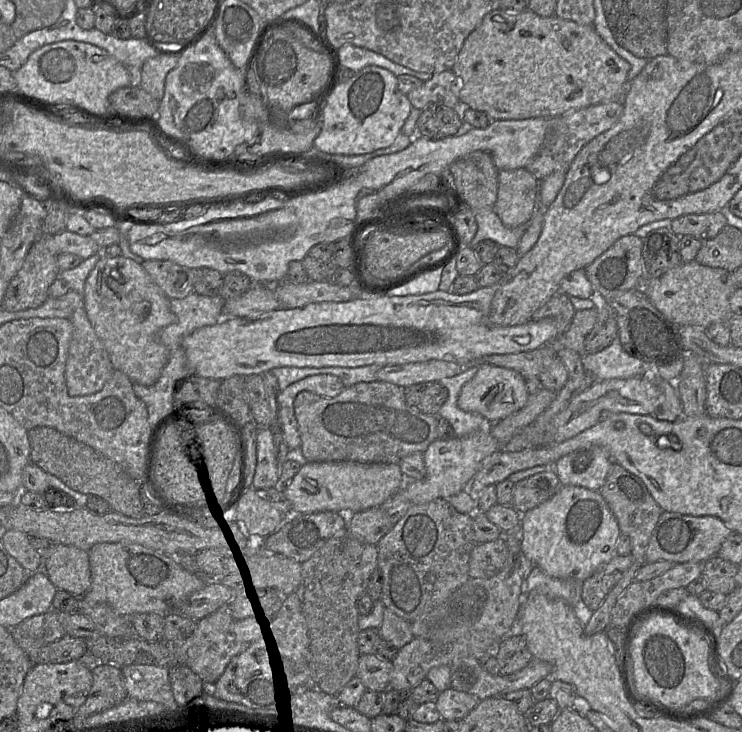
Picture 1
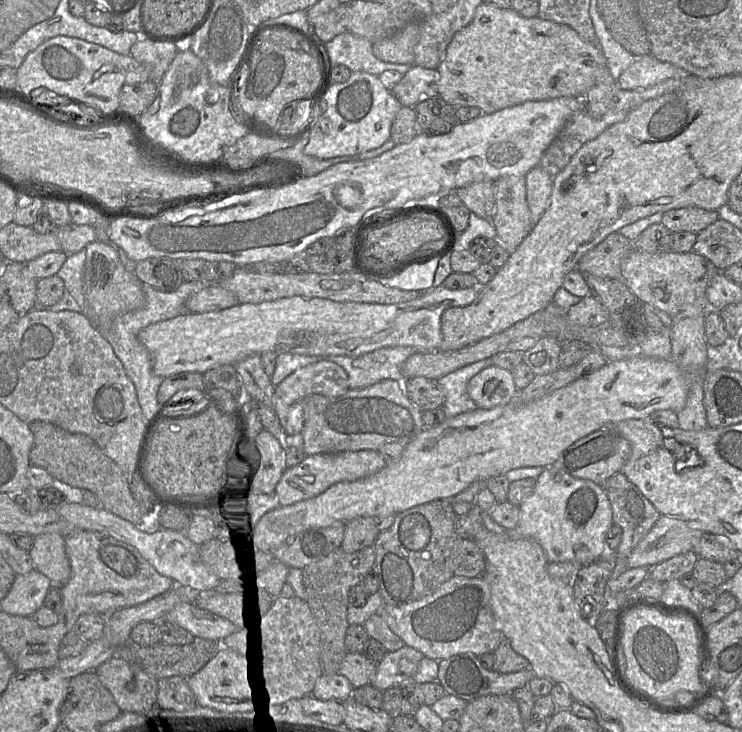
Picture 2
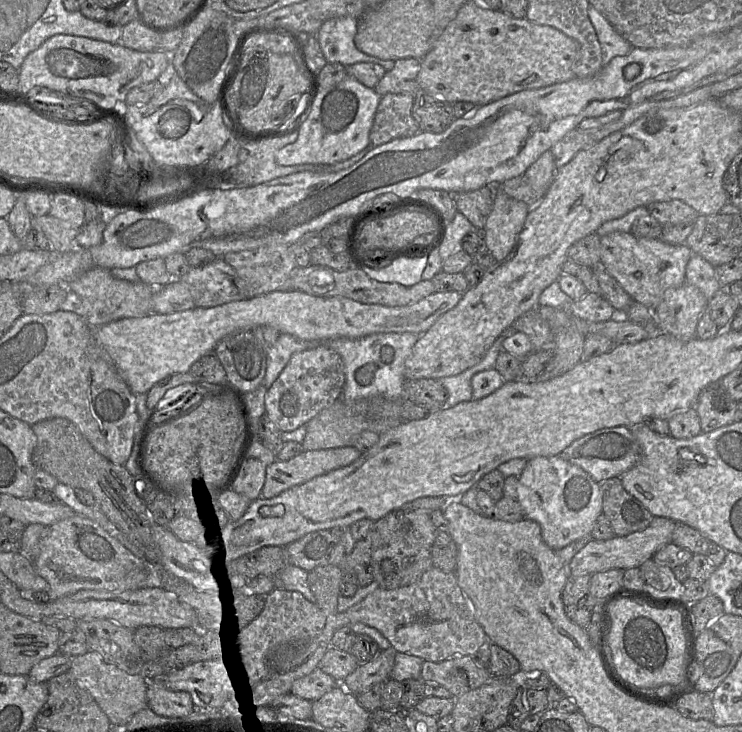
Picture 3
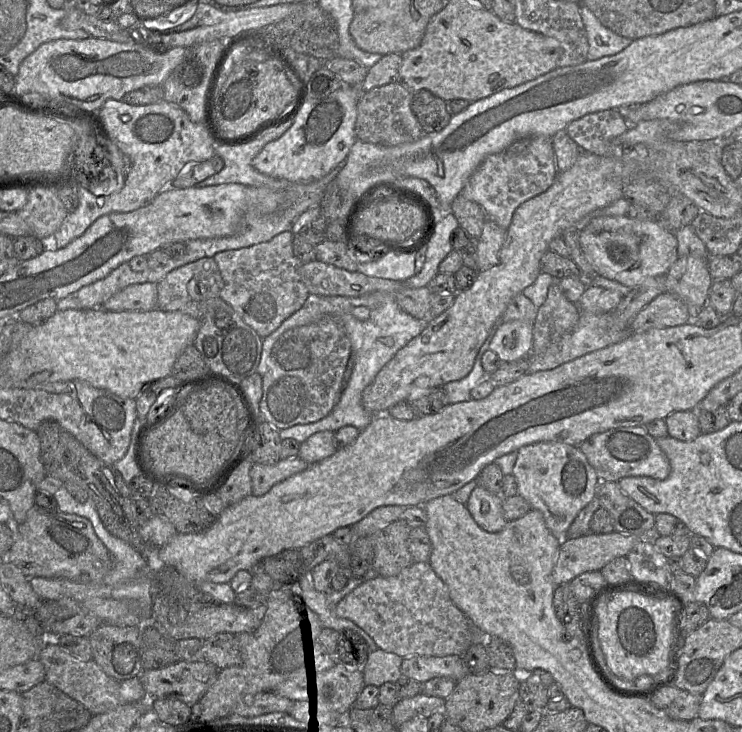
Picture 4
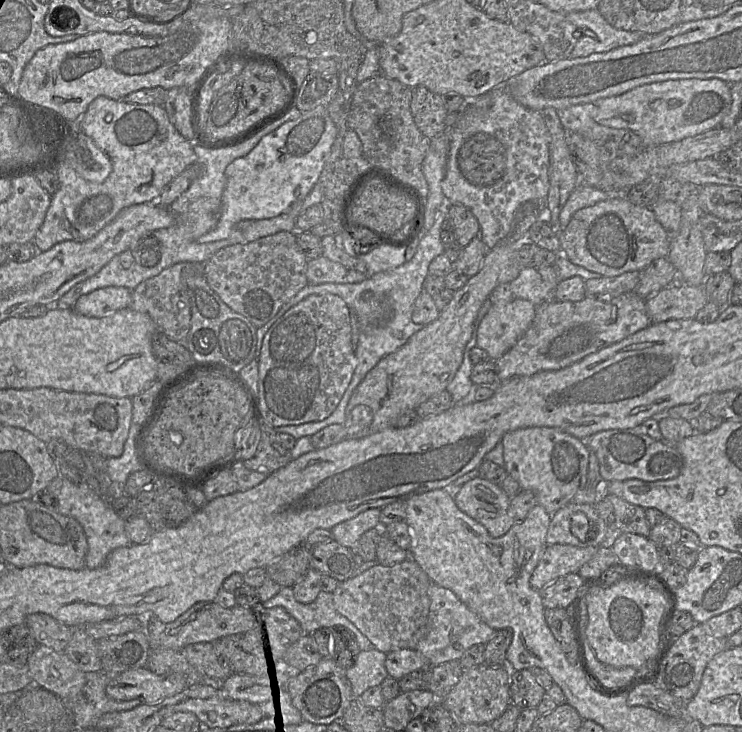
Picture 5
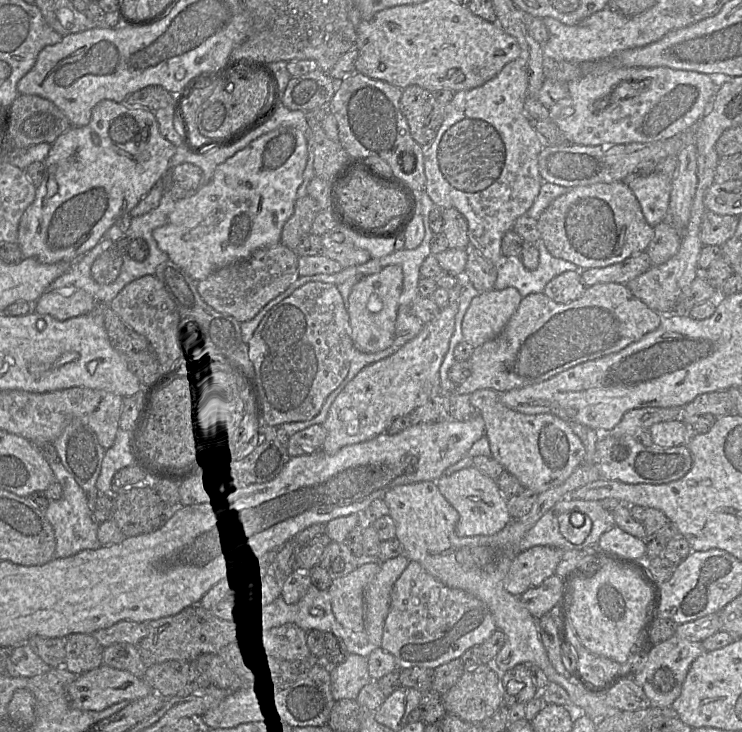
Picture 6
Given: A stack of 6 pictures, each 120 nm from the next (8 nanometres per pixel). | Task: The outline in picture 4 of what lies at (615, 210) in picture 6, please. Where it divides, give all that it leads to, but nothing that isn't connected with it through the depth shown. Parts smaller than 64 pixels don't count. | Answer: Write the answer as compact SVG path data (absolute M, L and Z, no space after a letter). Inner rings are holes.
M600 216L579 231L579 240L587 261L596 275L633 288L646 278L665 275L677 260L677 239L656 219L637 220L623 216Z

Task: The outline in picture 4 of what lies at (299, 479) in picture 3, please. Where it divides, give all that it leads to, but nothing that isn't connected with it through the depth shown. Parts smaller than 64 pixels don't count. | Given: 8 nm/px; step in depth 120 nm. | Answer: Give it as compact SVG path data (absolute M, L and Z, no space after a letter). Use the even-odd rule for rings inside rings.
M301 458L281 459L274 464L254 463L250 470L252 494L263 496L275 484L304 471L310 464Z

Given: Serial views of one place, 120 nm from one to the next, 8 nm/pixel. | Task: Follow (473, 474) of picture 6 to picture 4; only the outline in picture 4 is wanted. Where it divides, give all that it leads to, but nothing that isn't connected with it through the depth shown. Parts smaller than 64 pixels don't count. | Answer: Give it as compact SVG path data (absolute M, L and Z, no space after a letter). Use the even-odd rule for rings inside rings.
M476 486L465 506L481 529L489 533L497 533L507 523L503 514L502 501L501 495L492 494Z

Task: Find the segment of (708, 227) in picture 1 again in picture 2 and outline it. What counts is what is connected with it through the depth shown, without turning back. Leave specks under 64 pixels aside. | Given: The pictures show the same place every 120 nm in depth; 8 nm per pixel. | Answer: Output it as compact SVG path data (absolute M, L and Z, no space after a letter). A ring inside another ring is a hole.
M684 207L662 213L661 224L673 233L687 231L698 234L718 219L716 211L708 211L698 207Z

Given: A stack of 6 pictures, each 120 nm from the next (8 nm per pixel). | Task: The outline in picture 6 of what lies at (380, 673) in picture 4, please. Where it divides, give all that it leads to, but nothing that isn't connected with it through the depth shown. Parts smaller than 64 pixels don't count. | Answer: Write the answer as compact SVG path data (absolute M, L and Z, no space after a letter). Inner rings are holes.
M349 654L341 664L329 667L331 693L336 701L356 699L360 690L372 682L368 672L367 657Z

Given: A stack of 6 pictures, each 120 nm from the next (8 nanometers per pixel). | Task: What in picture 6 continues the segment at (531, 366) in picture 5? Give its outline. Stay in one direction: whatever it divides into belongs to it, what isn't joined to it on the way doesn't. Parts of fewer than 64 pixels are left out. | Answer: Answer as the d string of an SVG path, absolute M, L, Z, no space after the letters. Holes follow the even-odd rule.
M600 283L593 286L586 287L583 295L571 302L571 303L557 303L550 298L548 298L543 293L534 293L522 298L517 310L509 319L503 330L493 339L485 342L484 344L474 348L473 354L467 360L471 365L470 376L462 383L456 385L455 394L472 394L476 390L480 389L491 389L496 391L498 394L513 390L523 388L532 384L537 384L543 382L575 365L595 360L603 356L616 353L628 345L640 340L645 334L656 330L662 321L662 315L652 309L650 309L645 303L640 299L635 297L631 291L627 288L625 284L617 283Z

